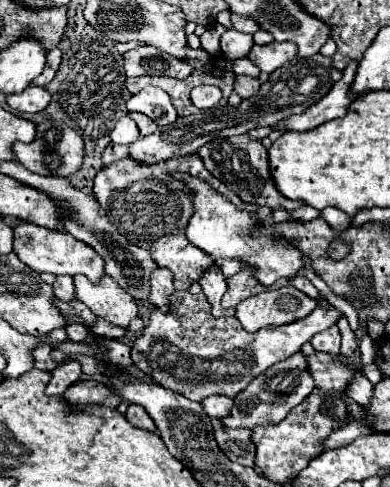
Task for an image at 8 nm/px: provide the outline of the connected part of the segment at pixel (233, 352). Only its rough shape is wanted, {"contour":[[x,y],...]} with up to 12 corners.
{"contour":[[204,292],[150,312],[132,362],[202,402],[234,398],[344,314],[250,334]]}

